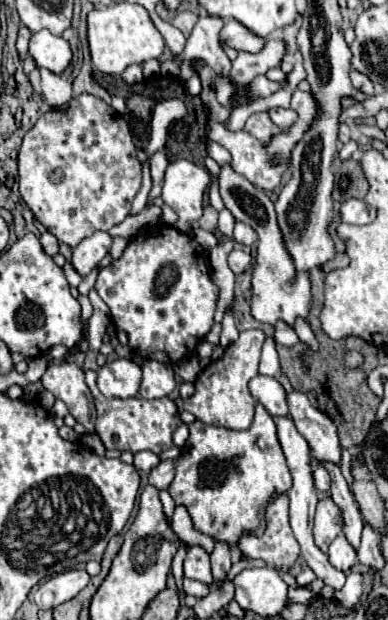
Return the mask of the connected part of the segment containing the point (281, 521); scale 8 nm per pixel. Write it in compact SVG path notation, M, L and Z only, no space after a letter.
M281 493L267 505L267 529L261 537L243 535L237 549L245 557L263 559L275 569L291 569L299 557L299 543L289 527L289 495Z

